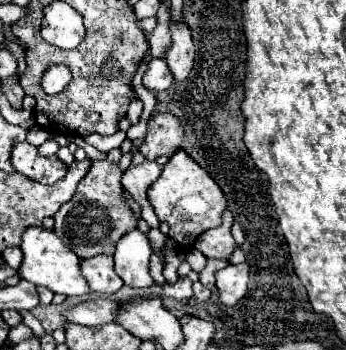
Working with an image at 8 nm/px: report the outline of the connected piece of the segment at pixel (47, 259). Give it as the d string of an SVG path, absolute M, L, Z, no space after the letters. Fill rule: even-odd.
M34 226L22 234L22 252L24 262L20 266L20 276L36 286L46 286L56 294L64 296L84 296L90 294L90 286L86 284L86 278L80 274L80 258L52 232L44 226Z

